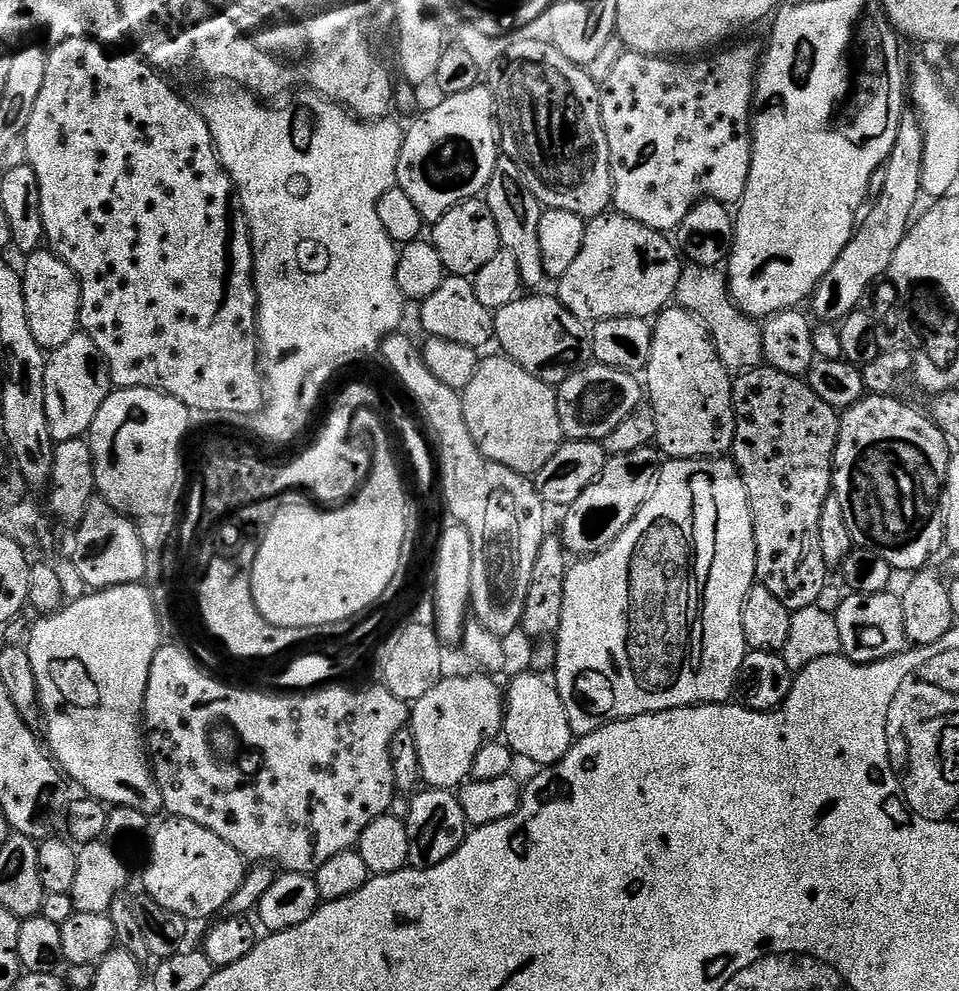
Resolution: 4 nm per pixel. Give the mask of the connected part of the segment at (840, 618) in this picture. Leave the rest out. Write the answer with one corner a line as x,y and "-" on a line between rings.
895,591
878,594
845,595
840,609
834,615
838,622
838,635
842,638
842,655
854,664
873,664
905,651
908,639
902,622
902,602

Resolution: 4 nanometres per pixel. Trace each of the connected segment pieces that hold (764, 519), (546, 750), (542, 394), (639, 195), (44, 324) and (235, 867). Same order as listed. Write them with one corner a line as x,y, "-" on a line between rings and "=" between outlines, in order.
761,366
741,372
732,385
732,409
734,410
734,442
731,459
736,461
742,482
746,486
746,498
752,511
754,542
756,543
756,578
766,586
782,606
793,613
821,603
820,595
828,584
830,569
822,558
822,546
818,542
818,521
822,518
822,506
832,490
832,459
840,433
840,416
837,409
826,406
814,390
799,376
782,374
778,370
=
526,670
506,684
504,702
503,739
517,757
529,760
536,766
555,766
573,746
570,718
566,718
566,706
562,706
562,694
558,694
555,679
543,672
=
503,354
485,355
470,386
462,393
464,417
470,438
487,460
498,462
519,476
535,477
554,458
565,439
558,418
556,388
534,378
=
752,44
727,48
720,50
725,52
712,54
717,56
691,62
625,51
614,70
610,70
610,78
599,85
602,126
610,146
612,208
620,215
642,222
642,226
655,232
672,234
691,208
703,200
716,200
725,206
739,205
752,161
752,95
762,52
=
50,250
27,253
28,260
22,267
26,310
30,314
30,330
45,353
51,354
58,346
70,342
81,331
80,326
80,279
=
168,816
160,822
150,832
152,849
144,868
143,895
166,910
174,910
174,914
182,914
190,922
215,917
244,882
244,857
230,846
230,842
222,842
214,830
198,826
198,822
190,822
190,818

